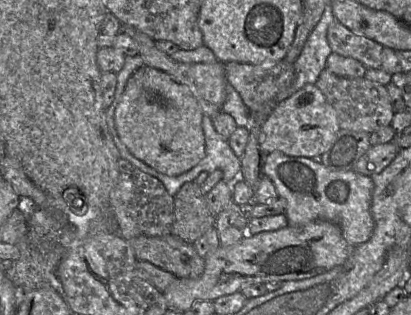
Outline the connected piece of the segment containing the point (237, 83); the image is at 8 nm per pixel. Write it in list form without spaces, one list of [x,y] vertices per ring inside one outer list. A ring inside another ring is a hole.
[[[286,59],[261,65],[229,61],[224,68],[227,83],[239,93],[250,112],[262,109],[295,79],[294,65]]]

